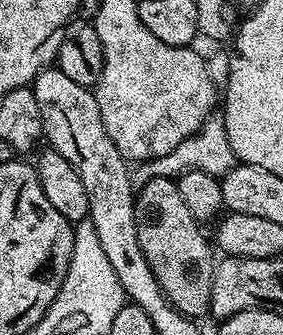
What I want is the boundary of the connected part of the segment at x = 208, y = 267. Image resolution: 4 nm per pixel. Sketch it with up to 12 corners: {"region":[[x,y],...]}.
{"region":[[177,183],[137,189],[140,250],[186,316],[210,310],[216,252]]}

